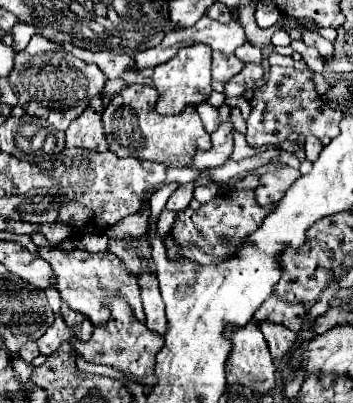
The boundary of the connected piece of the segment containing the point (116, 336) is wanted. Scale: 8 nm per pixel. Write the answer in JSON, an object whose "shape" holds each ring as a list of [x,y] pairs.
{"shape":[[[112,296],[112,298],[106,300],[106,306],[110,308],[110,320],[104,326],[98,326],[88,342],[78,340],[76,336],[72,338],[78,356],[86,358],[88,362],[118,368],[124,374],[132,374],[132,376],[140,378],[144,384],[150,384],[150,386],[156,384],[155,358],[164,346],[163,336],[154,334],[142,322],[138,322],[136,316],[134,316],[134,310],[128,306],[128,302],[124,298]]]}

